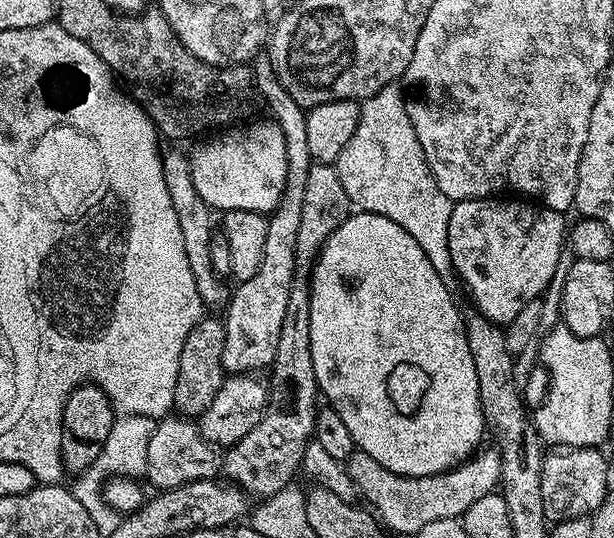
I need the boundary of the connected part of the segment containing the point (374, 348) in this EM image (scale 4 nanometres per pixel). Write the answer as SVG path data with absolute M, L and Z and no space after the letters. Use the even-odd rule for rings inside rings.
M361 210L351 214L330 235L310 273L312 370L316 374L319 393L324 400L326 396L325 403L334 408L336 414L340 414L340 422L348 426L348 434L352 434L355 449L368 454L368 458L376 458L376 462L380 462L384 470L392 470L392 474L431 476L455 468L463 460L469 460L474 455L476 449L483 443L482 432L487 431L486 420L482 417L480 406L480 390L476 386L476 365L472 363L472 350L468 350L464 312L458 309L458 304L454 301L454 296L446 283L443 276L432 270L432 262L428 262L424 250L420 250L416 238L412 238L408 230L400 230L396 222L388 222L388 218L380 214Z

